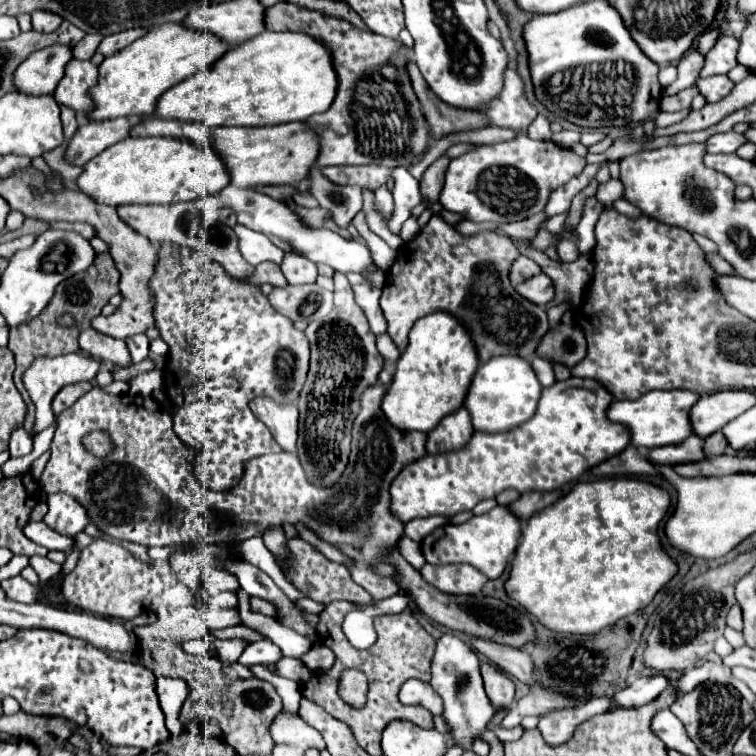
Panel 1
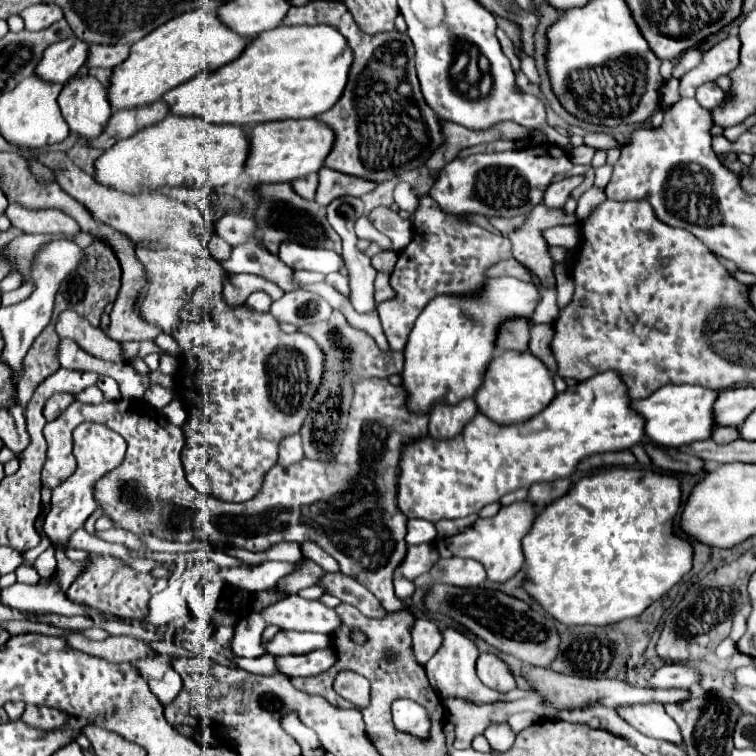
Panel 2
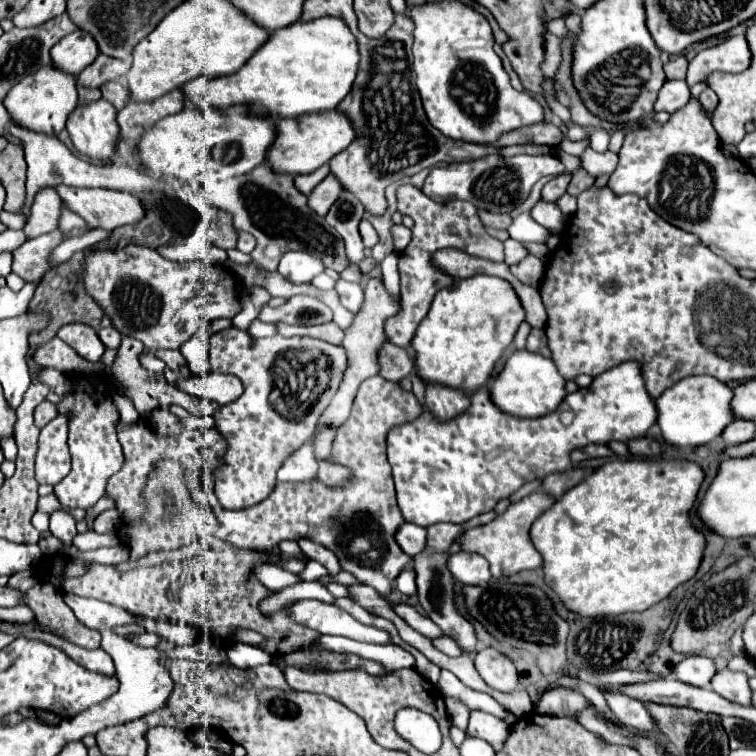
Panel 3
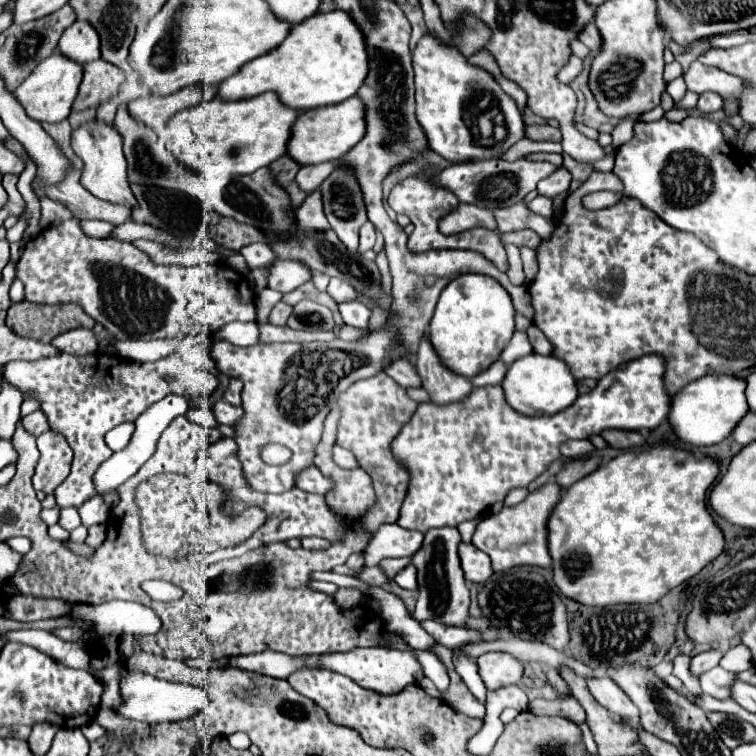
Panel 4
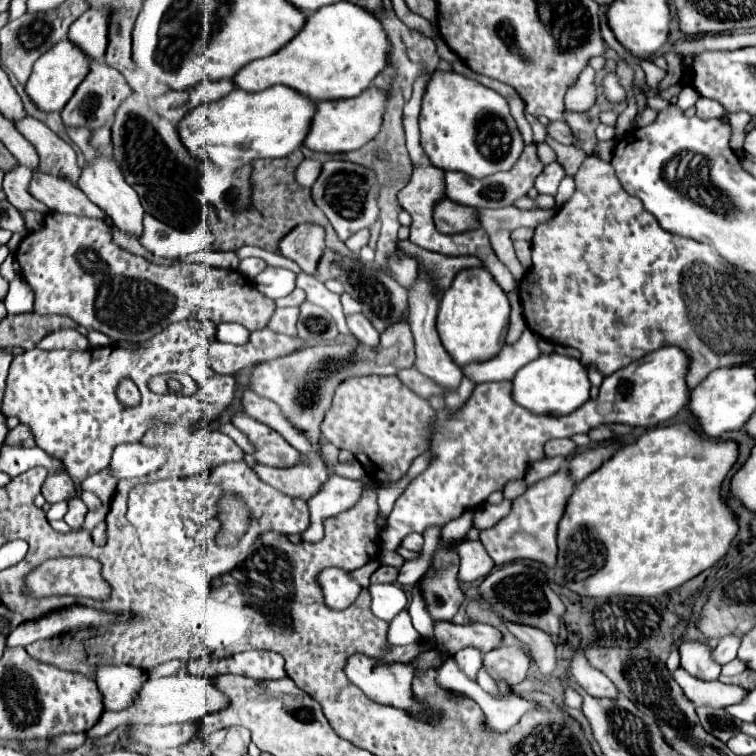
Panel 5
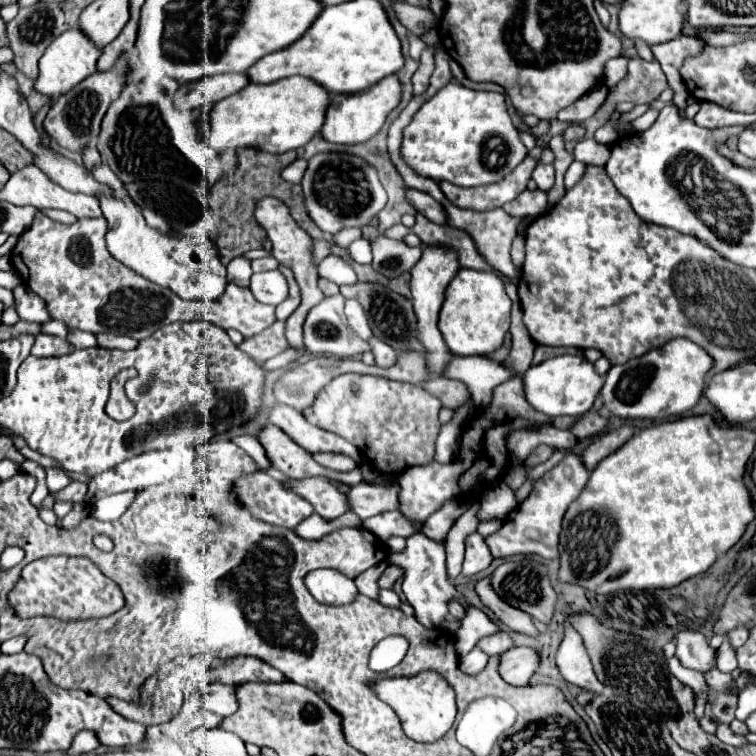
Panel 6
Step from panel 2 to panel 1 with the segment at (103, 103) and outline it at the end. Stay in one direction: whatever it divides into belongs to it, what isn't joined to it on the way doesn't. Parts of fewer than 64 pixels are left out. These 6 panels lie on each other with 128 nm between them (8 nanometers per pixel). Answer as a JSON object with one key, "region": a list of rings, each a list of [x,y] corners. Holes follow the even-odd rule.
{"region":[[[72,60],[66,66],[66,74],[60,80],[54,98],[58,104],[72,108],[82,122],[90,120],[90,112],[94,110],[94,102],[90,98],[90,88],[98,82],[98,68],[92,62]]]}

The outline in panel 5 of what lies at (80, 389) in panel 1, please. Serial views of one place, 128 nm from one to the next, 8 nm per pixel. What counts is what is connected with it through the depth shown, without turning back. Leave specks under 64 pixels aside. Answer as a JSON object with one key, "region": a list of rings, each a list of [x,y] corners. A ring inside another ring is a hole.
{"region":[[[18,424],[14,430],[8,432],[4,444],[24,444],[24,448],[30,448],[30,446],[34,446],[34,438],[26,426]]]}

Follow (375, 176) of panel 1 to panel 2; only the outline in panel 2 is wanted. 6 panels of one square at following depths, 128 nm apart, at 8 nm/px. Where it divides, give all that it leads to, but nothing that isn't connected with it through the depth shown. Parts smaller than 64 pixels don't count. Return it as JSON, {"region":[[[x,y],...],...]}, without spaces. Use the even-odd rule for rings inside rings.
{"region":[[[322,168],[318,172],[318,176],[320,176],[320,186],[316,190],[316,202],[320,206],[328,206],[334,198],[344,196],[344,194],[350,194],[350,196],[358,198],[358,196],[376,188],[374,182],[368,182],[364,178],[346,176],[342,172],[328,170],[328,168]],[[400,182],[400,184],[396,186],[396,204],[398,204],[400,208],[404,208],[404,210],[410,212],[411,216],[409,220],[412,222],[414,219],[414,210],[416,210],[416,206],[418,206],[418,196],[410,190],[410,184]]]}

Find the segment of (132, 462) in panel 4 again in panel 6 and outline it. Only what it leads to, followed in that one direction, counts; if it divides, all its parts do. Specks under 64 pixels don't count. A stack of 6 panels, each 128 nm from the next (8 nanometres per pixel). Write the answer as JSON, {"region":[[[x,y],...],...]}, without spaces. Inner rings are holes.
{"region":[[[46,468],[46,482],[48,482],[50,492],[56,492],[56,490],[64,488],[66,484],[70,484],[72,480],[58,468]]]}

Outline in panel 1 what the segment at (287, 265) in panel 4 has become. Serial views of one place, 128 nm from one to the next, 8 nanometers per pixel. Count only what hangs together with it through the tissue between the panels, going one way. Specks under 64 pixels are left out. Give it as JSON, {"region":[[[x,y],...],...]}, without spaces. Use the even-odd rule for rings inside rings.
{"region":[[[226,186],[220,194],[212,194],[212,196],[202,196],[200,200],[206,208],[230,208],[234,210],[238,224],[262,232],[264,236],[268,236],[272,240],[272,244],[276,244],[282,252],[298,252],[304,258],[312,260],[314,264],[328,264],[330,268],[338,270],[338,272],[362,272],[366,266],[372,264],[372,256],[370,250],[356,242],[356,240],[346,240],[342,236],[338,236],[332,230],[320,228],[308,228],[300,222],[300,216],[296,212],[292,212],[282,200],[272,200],[266,194],[258,194],[254,190],[242,190],[236,186]]]}

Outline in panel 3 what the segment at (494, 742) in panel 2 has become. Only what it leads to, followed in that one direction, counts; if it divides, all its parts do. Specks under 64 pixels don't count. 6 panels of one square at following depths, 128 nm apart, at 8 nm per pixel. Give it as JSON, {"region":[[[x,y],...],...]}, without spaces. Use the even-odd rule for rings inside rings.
{"region":[[[472,710],[470,712],[470,722],[468,722],[468,728],[466,728],[466,734],[468,736],[478,736],[478,738],[484,738],[488,742],[492,742],[492,746],[496,750],[500,750],[502,742],[506,740],[508,736],[508,726],[492,716],[492,714],[486,714],[486,712],[480,712],[480,710]]]}

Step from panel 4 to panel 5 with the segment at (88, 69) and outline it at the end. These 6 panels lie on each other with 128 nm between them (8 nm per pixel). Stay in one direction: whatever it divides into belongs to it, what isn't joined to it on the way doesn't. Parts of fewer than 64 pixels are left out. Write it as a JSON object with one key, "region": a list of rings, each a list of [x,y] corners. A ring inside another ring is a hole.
{"region":[[[92,62],[90,74],[84,78],[80,88],[76,88],[72,100],[68,100],[66,108],[60,112],[62,124],[64,124],[64,128],[80,128],[80,126],[84,126],[84,128],[94,132],[94,130],[102,128],[108,122],[108,118],[116,112],[116,108],[120,106],[120,102],[128,94],[130,94],[130,86],[116,68],[112,68],[112,66],[104,64],[104,62]]]}

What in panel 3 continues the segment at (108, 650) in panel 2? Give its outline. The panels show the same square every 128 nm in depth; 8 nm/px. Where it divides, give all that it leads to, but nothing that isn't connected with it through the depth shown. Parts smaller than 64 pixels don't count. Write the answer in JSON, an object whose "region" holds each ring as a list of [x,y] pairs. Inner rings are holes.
{"region":[[[38,582],[34,588],[24,592],[24,606],[34,612],[36,622],[54,628],[58,636],[88,650],[100,648],[100,633],[82,626],[70,606],[62,600],[62,592],[50,584]]]}

